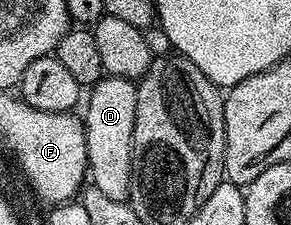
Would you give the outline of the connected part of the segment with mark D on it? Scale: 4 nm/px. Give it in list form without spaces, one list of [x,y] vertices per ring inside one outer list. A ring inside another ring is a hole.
[[[102,77],[84,100],[85,140],[87,141],[88,182],[111,201],[126,202],[131,189],[131,153],[135,137],[137,83],[132,79]],[[89,99],[89,100],[88,100]]]

